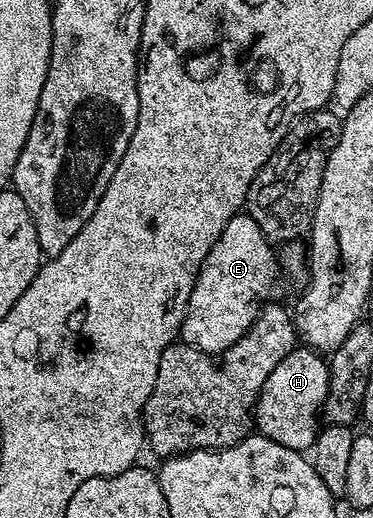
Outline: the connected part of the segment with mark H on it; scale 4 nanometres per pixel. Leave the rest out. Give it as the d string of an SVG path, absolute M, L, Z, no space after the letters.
M297 347L285 355L285 359L273 367L273 375L265 379L265 387L261 387L261 395L255 404L253 425L258 436L273 439L273 443L281 443L281 447L310 450L321 425L329 379L327 367L328 362L314 349Z

